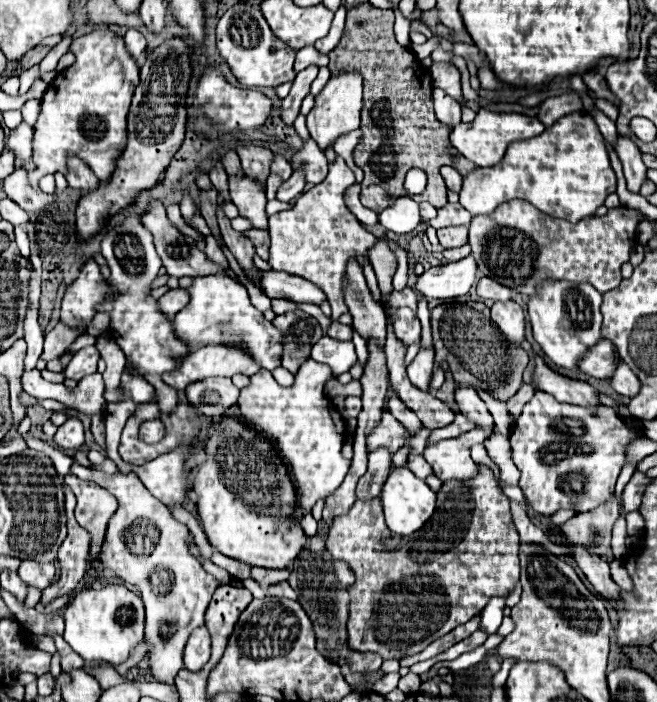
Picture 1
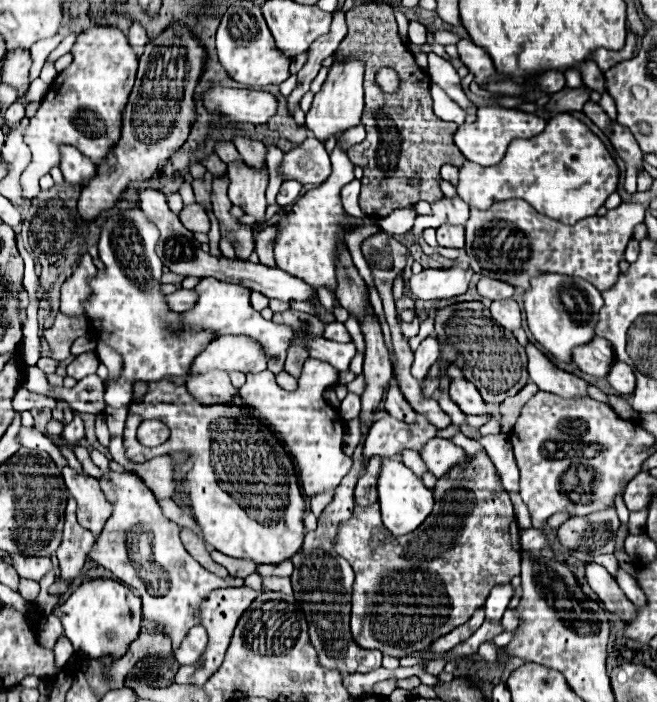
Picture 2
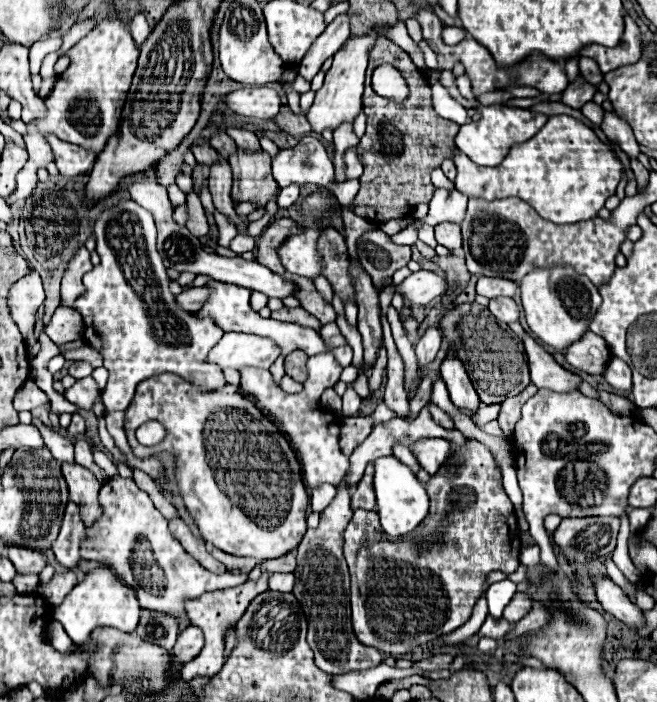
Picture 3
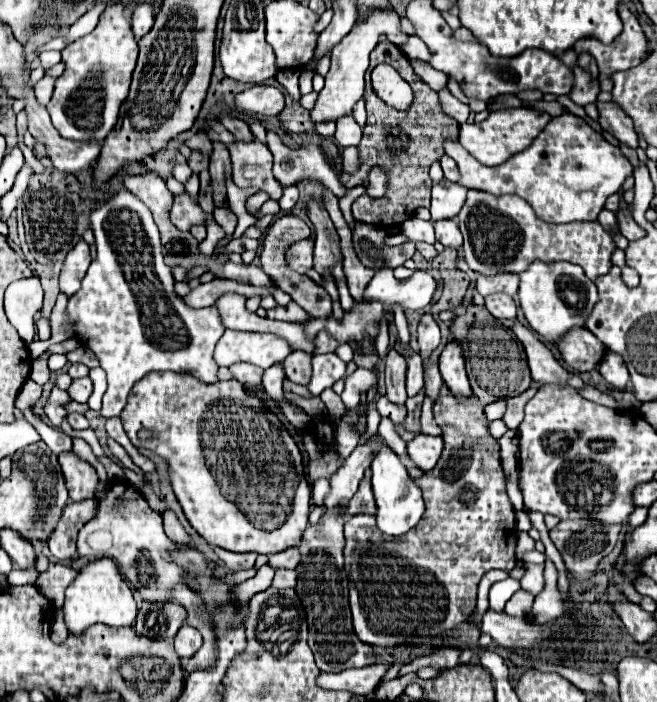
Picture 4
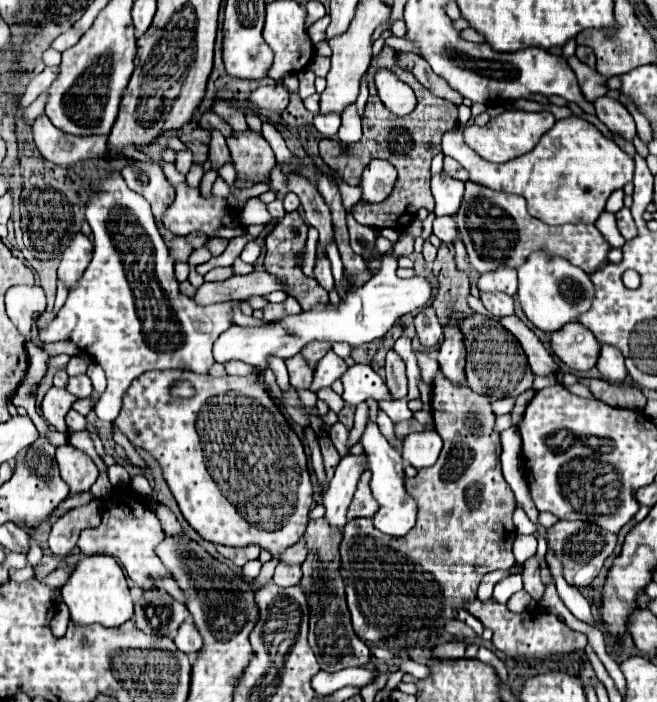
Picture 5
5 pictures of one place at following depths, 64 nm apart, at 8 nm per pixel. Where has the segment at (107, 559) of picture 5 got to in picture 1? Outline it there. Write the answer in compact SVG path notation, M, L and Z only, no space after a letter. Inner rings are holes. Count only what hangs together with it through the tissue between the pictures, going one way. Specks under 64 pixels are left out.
M118 584L84 588L62 608L62 618L66 622L64 640L84 660L120 664L144 638L144 604L134 592Z

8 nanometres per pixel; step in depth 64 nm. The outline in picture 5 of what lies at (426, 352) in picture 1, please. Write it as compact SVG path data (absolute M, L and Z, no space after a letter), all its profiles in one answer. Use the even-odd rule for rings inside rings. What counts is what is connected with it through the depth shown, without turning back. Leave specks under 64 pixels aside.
M424 306L422 312L416 314L414 326L416 326L416 334L424 348L430 348L442 340L442 326L440 326L432 306Z

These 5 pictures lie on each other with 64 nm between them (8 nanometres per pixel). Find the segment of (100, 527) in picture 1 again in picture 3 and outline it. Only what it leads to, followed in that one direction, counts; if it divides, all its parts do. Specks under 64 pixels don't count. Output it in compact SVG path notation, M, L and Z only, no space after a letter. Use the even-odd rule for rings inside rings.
M62 462L62 474L66 478L68 490L70 490L70 500L84 506L80 508L82 520L86 526L92 526L98 518L100 518L100 504L98 504L98 490L102 488L102 484L96 480L96 476L80 466L80 464L70 464L70 462Z

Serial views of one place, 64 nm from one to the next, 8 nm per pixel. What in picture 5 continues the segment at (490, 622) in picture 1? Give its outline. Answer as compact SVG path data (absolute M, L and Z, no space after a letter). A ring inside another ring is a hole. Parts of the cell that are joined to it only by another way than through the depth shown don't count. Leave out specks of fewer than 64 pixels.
M514 574L514 576L508 576L504 580L500 580L496 586L494 586L494 600L496 602L508 602L508 598L516 592L522 590L522 574Z

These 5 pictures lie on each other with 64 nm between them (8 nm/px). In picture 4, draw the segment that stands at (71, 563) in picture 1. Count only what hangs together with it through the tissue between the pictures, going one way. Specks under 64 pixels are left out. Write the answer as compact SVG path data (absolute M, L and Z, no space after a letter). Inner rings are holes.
M98 500L72 502L64 508L60 522L56 524L52 536L48 538L48 548L58 560L76 558L76 538L80 528L94 520L98 514Z

